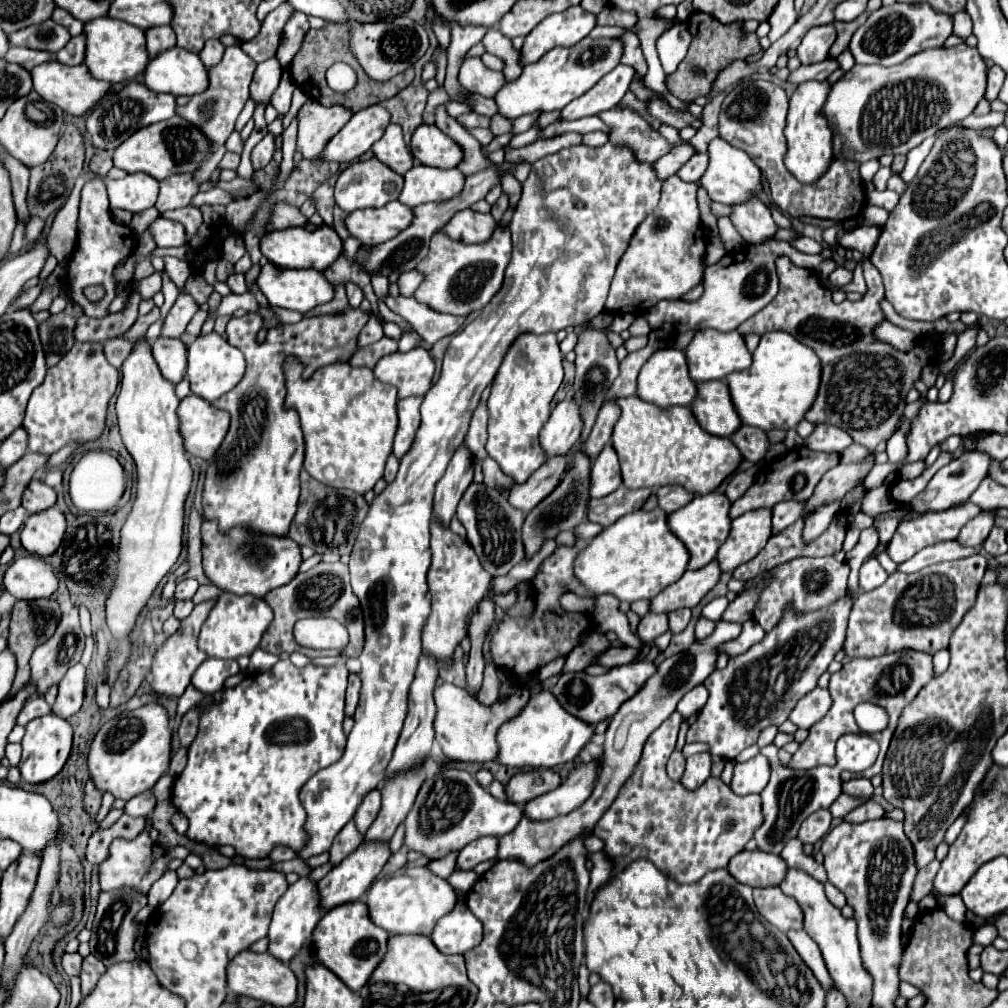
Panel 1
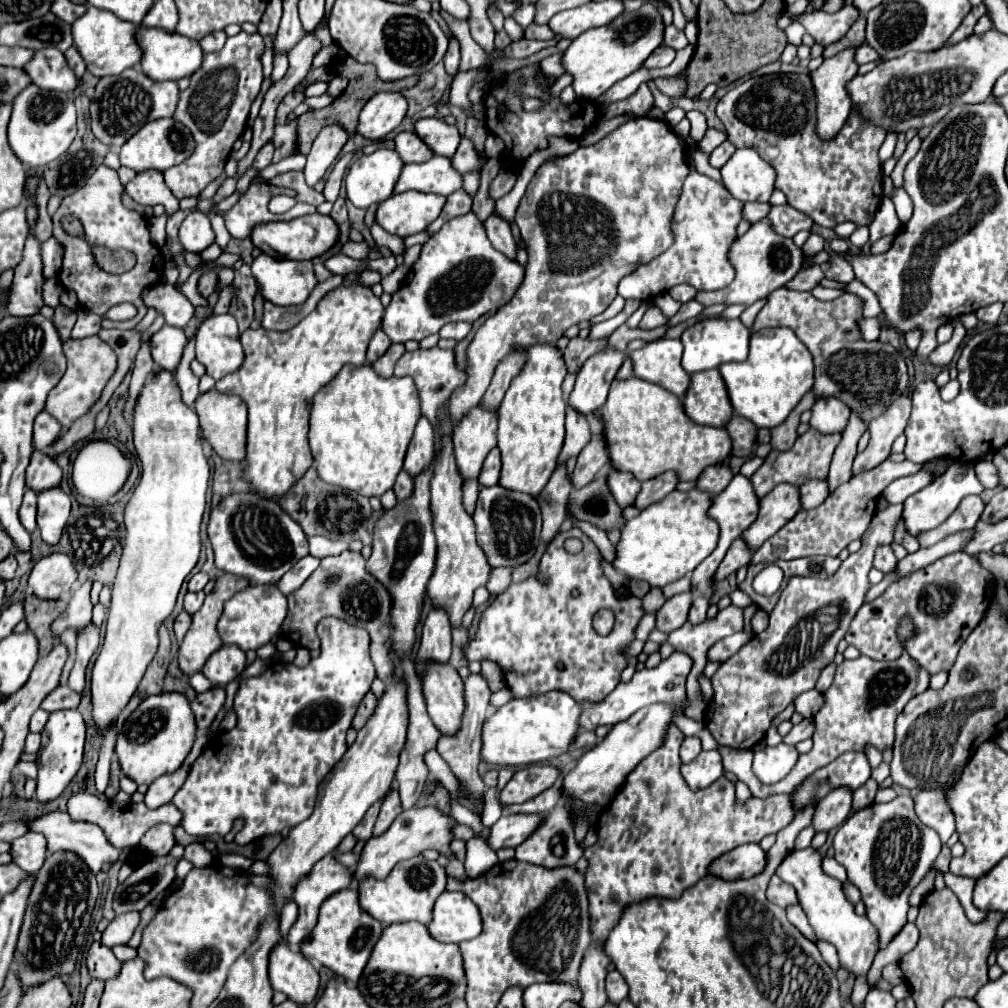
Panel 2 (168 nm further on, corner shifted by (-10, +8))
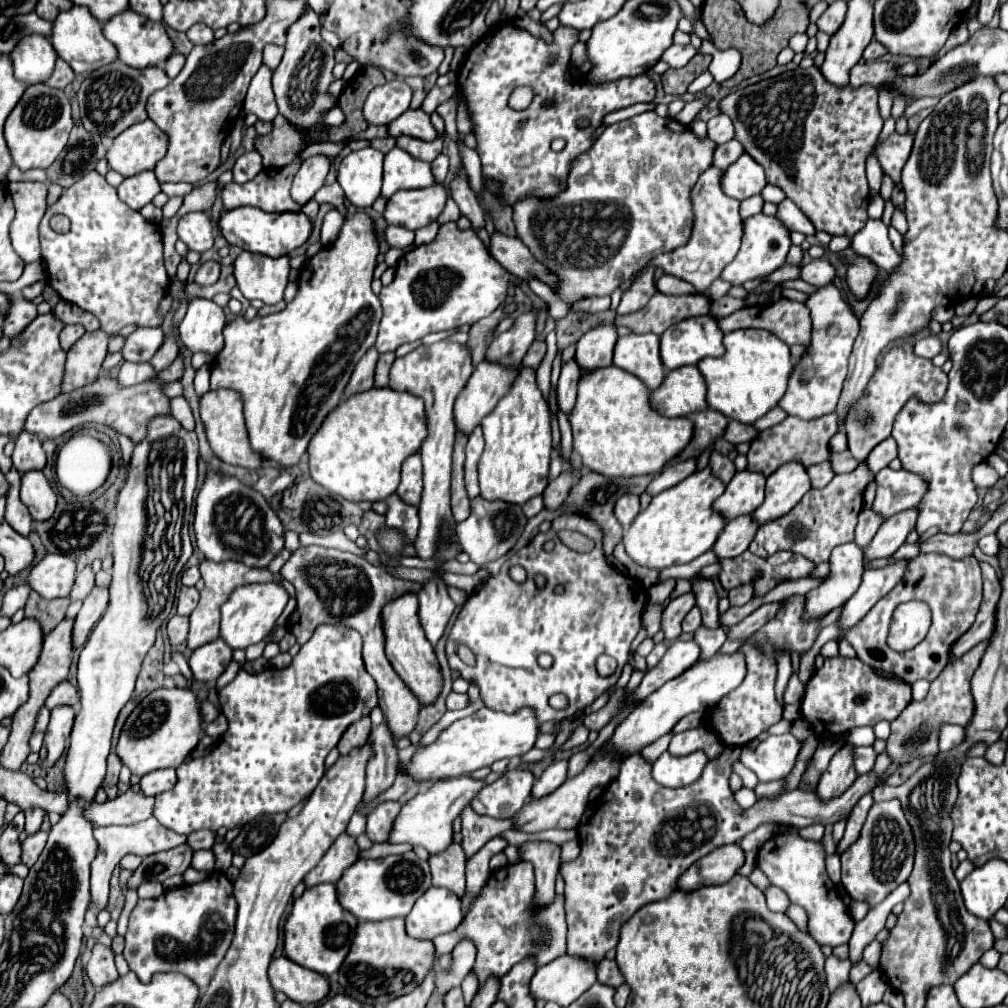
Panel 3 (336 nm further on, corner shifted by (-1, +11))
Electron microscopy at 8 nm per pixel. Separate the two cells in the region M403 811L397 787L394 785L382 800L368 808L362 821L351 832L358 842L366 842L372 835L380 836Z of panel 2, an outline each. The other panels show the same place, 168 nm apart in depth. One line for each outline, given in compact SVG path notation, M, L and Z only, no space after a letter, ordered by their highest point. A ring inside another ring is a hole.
M394 785L381 800L381 808L374 823L373 835L380 836L386 832L390 824L392 824L402 811L399 793L397 787Z
M381 801L372 804L372 807L368 808L368 811L364 814L362 821L360 821L354 828L354 831L351 832L358 842L366 842L372 837L374 823L376 822L380 808Z

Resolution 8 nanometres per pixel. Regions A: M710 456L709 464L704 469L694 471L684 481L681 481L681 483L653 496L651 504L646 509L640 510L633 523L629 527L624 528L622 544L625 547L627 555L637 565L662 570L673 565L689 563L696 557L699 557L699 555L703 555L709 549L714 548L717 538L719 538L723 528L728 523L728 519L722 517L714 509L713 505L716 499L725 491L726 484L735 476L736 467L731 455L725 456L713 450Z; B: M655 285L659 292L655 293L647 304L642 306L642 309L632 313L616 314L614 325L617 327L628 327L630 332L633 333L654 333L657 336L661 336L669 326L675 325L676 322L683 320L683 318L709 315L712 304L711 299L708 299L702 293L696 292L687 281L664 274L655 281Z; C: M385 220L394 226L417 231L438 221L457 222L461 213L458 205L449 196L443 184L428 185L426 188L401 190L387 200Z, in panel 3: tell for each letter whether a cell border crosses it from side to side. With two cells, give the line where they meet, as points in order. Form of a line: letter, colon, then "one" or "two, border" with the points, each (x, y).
A: two, border (709, 463), (712, 471), (725, 484)
B: two, border (659, 292), (662, 291), (667, 294), (690, 294), (695, 292)
C: two, border (448, 195), (444, 208), (437, 217), (438, 220)

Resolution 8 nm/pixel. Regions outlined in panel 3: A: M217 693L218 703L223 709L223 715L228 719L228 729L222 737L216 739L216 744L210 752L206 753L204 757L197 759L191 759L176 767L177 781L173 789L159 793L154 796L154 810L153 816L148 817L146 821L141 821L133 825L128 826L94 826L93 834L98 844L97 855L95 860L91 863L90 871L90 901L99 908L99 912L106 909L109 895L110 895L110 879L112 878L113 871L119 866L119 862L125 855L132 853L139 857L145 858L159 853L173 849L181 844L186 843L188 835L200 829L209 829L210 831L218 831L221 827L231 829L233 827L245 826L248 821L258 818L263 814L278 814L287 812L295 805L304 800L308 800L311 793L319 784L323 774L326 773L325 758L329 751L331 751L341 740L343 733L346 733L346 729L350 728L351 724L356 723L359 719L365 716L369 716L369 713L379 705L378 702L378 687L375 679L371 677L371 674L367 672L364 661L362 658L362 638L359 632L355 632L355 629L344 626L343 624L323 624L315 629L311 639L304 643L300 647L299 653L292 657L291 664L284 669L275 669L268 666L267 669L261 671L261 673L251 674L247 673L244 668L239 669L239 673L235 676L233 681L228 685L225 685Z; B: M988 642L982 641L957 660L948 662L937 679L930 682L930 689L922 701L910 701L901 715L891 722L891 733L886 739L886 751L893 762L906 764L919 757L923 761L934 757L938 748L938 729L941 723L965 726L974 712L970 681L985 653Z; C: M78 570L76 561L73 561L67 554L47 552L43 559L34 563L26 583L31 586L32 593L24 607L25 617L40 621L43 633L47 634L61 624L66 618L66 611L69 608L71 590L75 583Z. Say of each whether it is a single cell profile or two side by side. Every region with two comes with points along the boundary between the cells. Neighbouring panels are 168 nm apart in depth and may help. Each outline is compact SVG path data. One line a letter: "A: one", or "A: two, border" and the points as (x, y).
A: two, border (153, 816), (168, 828), (187, 835)
B: one
C: two, border (32, 591), (34, 590), (48, 599), (67, 598)

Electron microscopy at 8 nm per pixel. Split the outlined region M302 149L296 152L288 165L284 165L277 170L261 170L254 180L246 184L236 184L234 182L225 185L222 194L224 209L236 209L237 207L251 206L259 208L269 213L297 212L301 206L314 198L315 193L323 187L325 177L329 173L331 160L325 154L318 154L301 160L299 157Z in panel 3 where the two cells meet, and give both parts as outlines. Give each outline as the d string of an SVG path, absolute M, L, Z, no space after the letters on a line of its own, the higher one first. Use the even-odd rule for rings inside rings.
M302 149L296 152L288 165L277 170L261 170L254 180L246 184L234 182L225 185L222 194L224 209L251 206L269 213L297 212L299 204L292 201L291 186L296 172L303 164L299 157Z
M318 154L303 160L291 186L291 199L299 206L314 198L315 193L323 187L329 173L331 160L325 154Z

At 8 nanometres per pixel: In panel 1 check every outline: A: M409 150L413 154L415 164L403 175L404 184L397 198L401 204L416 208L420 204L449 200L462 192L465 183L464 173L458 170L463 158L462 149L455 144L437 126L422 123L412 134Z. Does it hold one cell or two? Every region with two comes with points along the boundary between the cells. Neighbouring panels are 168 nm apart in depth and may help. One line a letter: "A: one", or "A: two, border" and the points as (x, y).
A: two, border (416, 162), (440, 168), (457, 167)

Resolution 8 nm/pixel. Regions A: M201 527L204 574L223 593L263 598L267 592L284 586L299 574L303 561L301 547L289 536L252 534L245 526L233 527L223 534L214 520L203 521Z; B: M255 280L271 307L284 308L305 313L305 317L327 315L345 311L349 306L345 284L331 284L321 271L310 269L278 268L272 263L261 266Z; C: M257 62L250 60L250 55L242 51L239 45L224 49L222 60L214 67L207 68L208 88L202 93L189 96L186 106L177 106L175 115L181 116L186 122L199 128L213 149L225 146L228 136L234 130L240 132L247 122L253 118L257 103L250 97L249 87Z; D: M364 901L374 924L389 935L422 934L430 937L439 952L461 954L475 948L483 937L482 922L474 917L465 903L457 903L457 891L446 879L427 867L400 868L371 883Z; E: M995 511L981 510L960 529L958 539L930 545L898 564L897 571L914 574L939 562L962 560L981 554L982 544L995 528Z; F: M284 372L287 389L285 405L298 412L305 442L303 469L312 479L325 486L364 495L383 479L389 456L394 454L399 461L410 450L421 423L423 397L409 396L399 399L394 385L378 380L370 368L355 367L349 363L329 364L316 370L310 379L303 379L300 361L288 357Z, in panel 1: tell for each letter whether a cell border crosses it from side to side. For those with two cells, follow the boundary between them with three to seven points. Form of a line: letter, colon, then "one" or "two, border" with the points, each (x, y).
A: one
B: two, border (333, 285), (333, 297), (328, 302), (319, 304), (305, 313)
C: two, border (249, 96), (233, 124), (235, 129)
D: two, border (457, 904), (436, 922), (429, 935)
E: two, border (956, 540), (966, 546), (981, 545)
F: two, border (399, 399), (396, 402), (398, 423), (392, 441), (393, 453)

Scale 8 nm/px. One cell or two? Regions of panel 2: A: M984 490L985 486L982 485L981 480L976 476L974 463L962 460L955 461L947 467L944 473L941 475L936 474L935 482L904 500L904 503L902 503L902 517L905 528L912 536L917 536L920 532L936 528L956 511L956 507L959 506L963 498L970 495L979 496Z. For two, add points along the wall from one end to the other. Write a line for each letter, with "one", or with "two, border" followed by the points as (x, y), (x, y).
A: one

